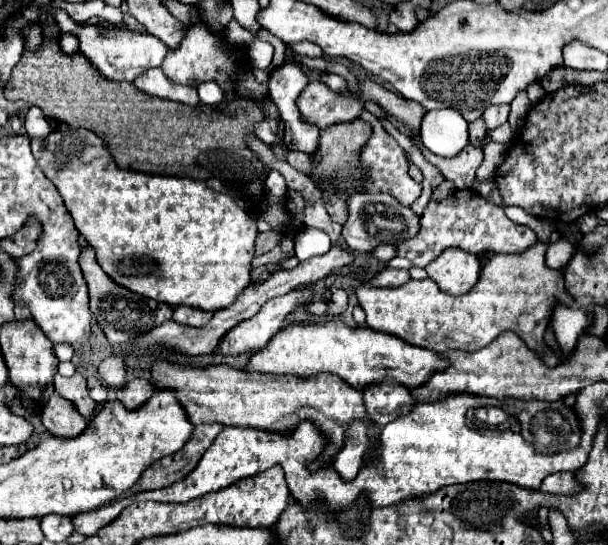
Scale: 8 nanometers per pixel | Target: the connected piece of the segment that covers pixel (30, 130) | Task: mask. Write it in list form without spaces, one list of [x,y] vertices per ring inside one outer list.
[[[30,107],[30,111],[26,113],[26,119],[24,119],[24,129],[26,129],[26,135],[28,137],[46,137],[52,127],[50,123],[46,121],[44,113],[38,109],[38,107]]]

